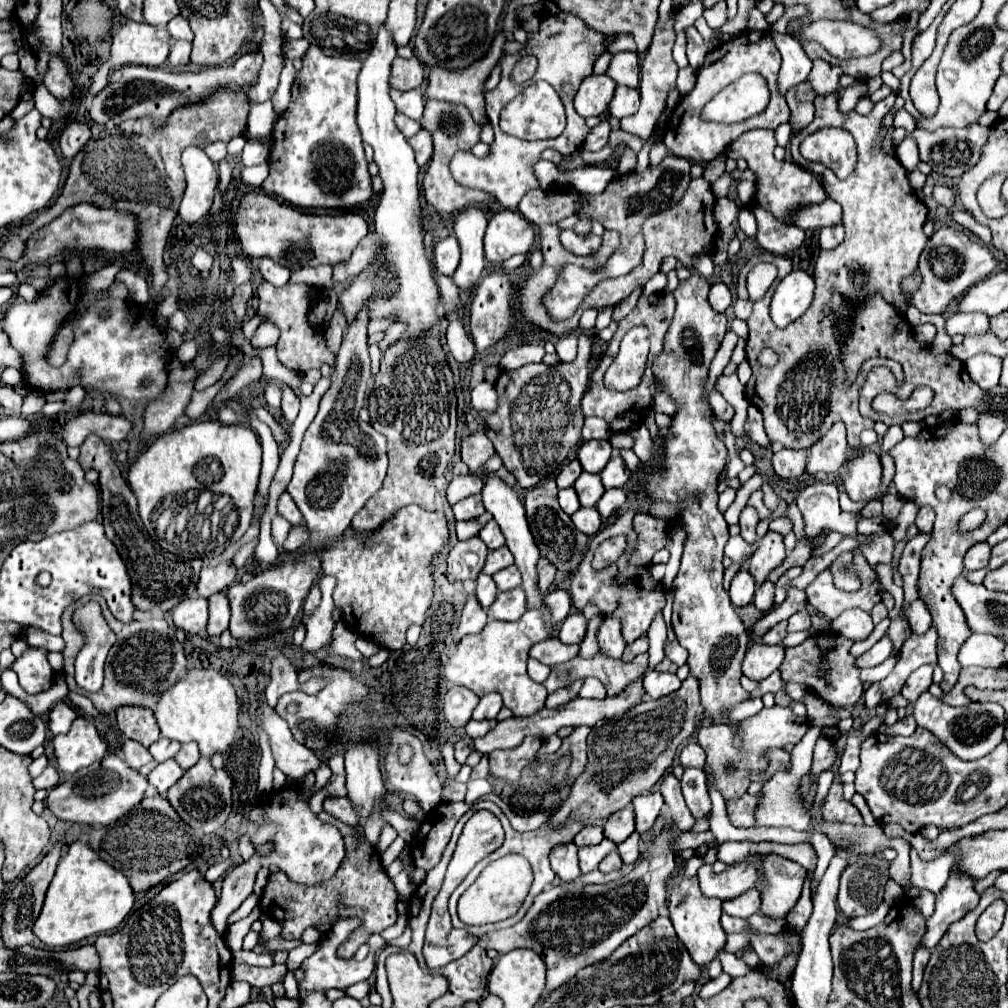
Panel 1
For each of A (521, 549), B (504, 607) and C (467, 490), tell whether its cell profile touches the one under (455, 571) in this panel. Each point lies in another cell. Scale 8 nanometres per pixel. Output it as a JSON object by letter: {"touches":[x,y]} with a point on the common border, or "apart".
{"A":"apart","B":"apart","C":"apart"}

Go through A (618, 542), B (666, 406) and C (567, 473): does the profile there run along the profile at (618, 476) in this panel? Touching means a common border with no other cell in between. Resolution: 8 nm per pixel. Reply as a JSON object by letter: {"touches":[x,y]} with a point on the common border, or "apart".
{"A":"apart","B":"apart","C":"apart"}

